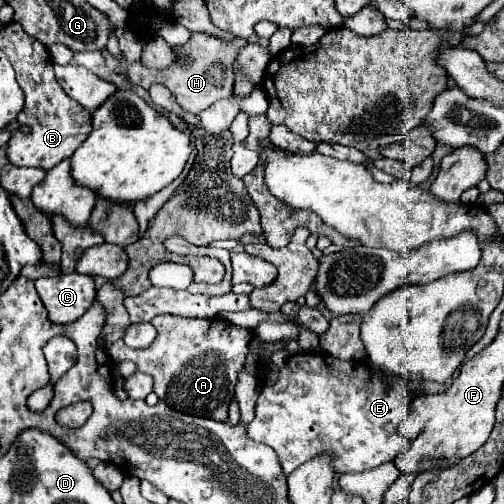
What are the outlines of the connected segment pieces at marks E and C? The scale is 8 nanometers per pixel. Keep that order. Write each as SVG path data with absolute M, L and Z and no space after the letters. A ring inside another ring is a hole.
M324 352L296 354L288 358L284 368L280 368L276 384L262 388L256 402L256 416L246 430L252 440L270 446L278 454L278 460L286 474L324 450L336 454L334 470L338 474L354 474L394 460L396 454L406 446L406 440L398 436L396 426L408 416L408 404L408 388L406 380L402 378L374 370L364 362L338 360Z
M78 272L56 278L38 278L36 290L48 310L48 318L56 324L78 320L96 298L94 278Z

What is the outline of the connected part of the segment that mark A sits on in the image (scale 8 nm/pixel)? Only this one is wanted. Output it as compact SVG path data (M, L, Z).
M156 316L152 324L158 330L158 336L150 348L134 350L120 340L106 350L116 362L132 360L140 372L150 374L154 378L154 392L170 408L226 422L228 404L234 398L236 376L244 366L248 342L254 338L252 330L238 328L220 318Z

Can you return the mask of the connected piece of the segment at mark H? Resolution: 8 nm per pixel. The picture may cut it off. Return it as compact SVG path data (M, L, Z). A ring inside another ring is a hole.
M192 32L190 40L186 44L174 46L176 52L176 60L164 68L164 70L156 70L156 68L146 68L142 62L128 62L122 54L120 58L116 58L114 54L110 54L106 48L100 50L104 54L104 60L108 62L108 68L116 74L126 74L126 78L142 88L148 88L154 82L164 84L176 98L176 102L188 110L188 112L202 112L206 110L210 104L214 104L216 100L222 98L230 98L234 94L234 70L232 70L232 62L238 56L238 52L248 46L248 40L234 36L232 40L222 40L218 36L212 36L208 32ZM180 58L188 58L188 62L178 62Z

